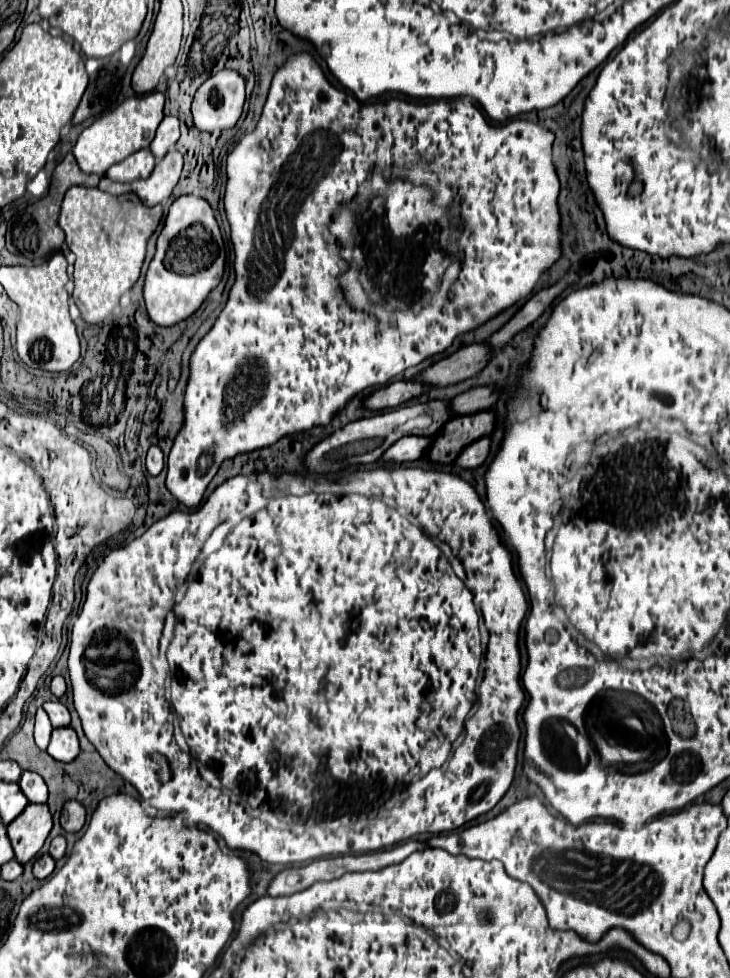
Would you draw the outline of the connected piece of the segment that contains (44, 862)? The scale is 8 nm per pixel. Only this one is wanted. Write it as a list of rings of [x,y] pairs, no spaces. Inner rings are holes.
[[[48,853],[42,855],[42,857],[34,863],[34,877],[36,877],[36,879],[46,879],[46,877],[52,875],[52,871],[54,871],[54,859],[52,859]]]

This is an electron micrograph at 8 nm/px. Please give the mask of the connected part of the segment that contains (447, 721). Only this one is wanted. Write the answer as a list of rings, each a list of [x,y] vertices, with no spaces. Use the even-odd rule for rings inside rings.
[[[394,465],[394,467],[393,467],[393,466],[379,466],[379,467],[377,467],[377,468],[375,468],[375,469],[373,469],[373,470],[365,470],[365,471],[359,471],[359,470],[358,470],[358,471],[356,471],[356,472],[353,472],[353,473],[351,473],[351,474],[350,474],[350,475],[349,475],[349,476],[347,476],[347,477],[345,477],[345,478],[343,478],[343,479],[342,479],[342,480],[335,480],[335,479],[332,479],[332,477],[329,477],[329,479],[328,479],[328,478],[327,478],[327,477],[325,477],[325,476],[318,476],[318,477],[317,477],[317,478],[316,478],[316,477],[311,477],[311,476],[309,476],[309,475],[305,475],[305,476],[302,476],[302,475],[293,475],[293,474],[290,474],[290,477],[292,477],[292,479],[294,479],[294,477],[296,477],[296,495],[298,495],[298,497],[296,497],[296,495],[294,495],[294,493],[284,493],[284,495],[276,495],[276,497],[274,497],[274,499],[270,499],[270,503],[268,503],[268,505],[266,505],[266,507],[264,507],[264,509],[260,509],[260,511],[258,511],[258,513],[254,513],[254,515],[252,515],[252,517],[244,517],[244,519],[242,519],[242,521],[240,521],[240,523],[238,523],[238,525],[236,525],[236,527],[232,527],[232,531],[230,531],[230,533],[228,533],[228,535],[226,535],[226,539],[224,539],[224,543],[222,543],[222,547],[220,547],[220,549],[218,549],[218,551],[214,551],[214,553],[210,553],[210,555],[208,555],[208,557],[206,557],[206,559],[204,559],[204,563],[202,563],[202,567],[200,567],[200,569],[198,569],[198,573],[190,573],[190,567],[192,567],[192,563],[194,563],[194,559],[196,559],[196,555],[198,555],[198,553],[200,553],[200,549],[202,549],[202,545],[204,545],[204,541],[206,541],[206,539],[208,539],[208,535],[210,535],[210,533],[212,533],[212,529],[214,529],[214,527],[216,527],[216,525],[218,525],[218,523],[220,523],[220,519],[214,519],[214,513],[218,513],[218,511],[212,511],[212,509],[208,509],[208,507],[206,507],[206,505],[204,505],[204,507],[200,507],[200,509],[198,509],[198,511],[174,511],[174,513],[170,513],[170,515],[166,515],[166,517],[164,517],[164,519],[160,519],[160,521],[156,521],[156,523],[154,523],[154,525],[152,525],[152,527],[148,527],[148,529],[146,529],[146,533],[144,533],[144,535],[142,535],[142,537],[136,537],[136,539],[134,539],[134,541],[130,541],[130,543],[128,543],[128,545],[124,545],[124,547],[120,547],[120,549],[112,549],[112,551],[110,551],[110,553],[108,553],[108,555],[106,555],[106,557],[104,557],[104,559],[102,559],[102,563],[100,563],[100,565],[98,565],[98,567],[96,567],[96,571],[94,571],[94,575],[92,575],[92,579],[90,579],[90,583],[88,583],[88,593],[86,593],[86,601],[84,601],[84,605],[82,605],[82,611],[80,611],[80,613],[78,613],[78,617],[76,617],[76,623],[74,623],[74,627],[72,627],[72,635],[70,635],[70,655],[68,655],[68,671],[70,671],[70,679],[72,679],[72,689],[74,689],[74,707],[76,707],[76,713],[78,713],[78,715],[80,715],[80,721],[82,721],[82,729],[84,729],[84,735],[86,735],[86,737],[88,737],[88,741],[90,741],[90,743],[92,743],[92,745],[94,745],[94,747],[96,747],[96,751],[98,751],[98,753],[100,753],[100,757],[102,757],[102,759],[104,759],[104,761],[106,761],[106,765],[108,765],[108,767],[110,767],[110,769],[112,769],[112,771],[114,771],[114,773],[118,773],[118,775],[120,775],[120,777],[122,777],[122,779],[124,779],[124,781],[128,781],[128,783],[130,783],[130,785],[134,785],[134,787],[136,787],[136,791],[138,791],[138,793],[140,793],[140,795],[142,795],[142,799],[144,799],[144,801],[146,801],[146,803],[148,803],[148,805],[150,805],[150,807],[152,807],[152,809],[156,809],[156,811],[157,811],[157,812],[158,812],[158,813],[159,813],[159,814],[161,814],[161,815],[173,815],[173,813],[175,813],[175,811],[178,811],[178,812],[177,812],[177,813],[184,813],[184,815],[186,815],[186,817],[188,817],[188,821],[192,821],[192,823],[196,823],[196,825],[204,825],[204,827],[208,827],[208,829],[210,829],[210,831],[214,831],[214,833],[218,833],[218,835],[220,835],[220,837],[222,837],[222,839],[224,839],[224,841],[226,841],[226,847],[228,847],[228,849],[232,849],[232,851],[234,851],[234,849],[238,849],[238,851],[250,851],[250,853],[254,853],[254,855],[258,855],[258,857],[260,857],[260,859],[262,859],[262,861],[266,861],[266,863],[282,863],[282,865],[288,865],[288,863],[306,863],[306,861],[312,861],[312,859],[318,859],[318,857],[324,857],[324,855],[334,855],[334,853],[336,853],[336,851],[338,851],[338,853],[352,853],[352,851],[354,851],[354,853],[368,853],[368,851],[380,851],[380,849],[388,849],[388,847],[394,847],[394,845],[398,845],[398,843],[400,843],[400,841],[406,841],[406,839],[410,839],[410,837],[416,837],[416,835],[422,835],[422,833],[430,833],[430,835],[438,835],[438,833],[446,833],[446,831],[454,831],[454,829],[458,829],[458,827],[462,827],[462,825],[464,825],[464,823],[468,823],[468,821],[472,821],[472,819],[476,819],[476,817],[478,817],[478,815],[482,815],[482,813],[488,813],[488,811],[490,811],[490,809],[492,809],[492,807],[494,807],[494,805],[496,805],[496,803],[498,803],[498,801],[500,801],[500,799],[502,799],[502,797],[504,797],[504,793],[506,793],[506,791],[508,791],[508,787],[510,787],[510,785],[512,785],[512,779],[514,779],[514,771],[516,771],[516,763],[518,763],[518,743],[520,743],[520,735],[522,735],[522,731],[520,731],[520,723],[518,723],[518,711],[520,711],[520,707],[522,707],[522,705],[524,705],[524,689],[522,689],[522,685],[520,685],[520,681],[518,681],[518,679],[520,679],[520,669],[522,669],[522,659],[520,659],[520,645],[518,645],[518,637],[520,637],[520,627],[522,627],[522,619],[524,619],[524,617],[526,617],[526,611],[528,611],[528,601],[526,601],[526,595],[524,595],[524,591],[522,591],[522,583],[520,583],[520,579],[518,579],[518,577],[516,577],[516,573],[514,573],[514,569],[512,569],[512,553],[510,553],[510,549],[508,549],[508,547],[506,547],[506,545],[504,545],[504,543],[502,543],[502,539],[500,539],[500,533],[498,533],[498,527],[496,527],[496,525],[494,525],[494,521],[492,521],[492,517],[490,517],[490,513],[488,513],[488,509],[486,509],[486,507],[484,507],[484,503],[482,503],[482,501],[480,501],[480,497],[478,497],[478,493],[476,493],[476,489],[474,489],[474,487],[472,487],[472,485],[470,485],[470,483],[466,483],[466,481],[464,481],[464,479],[462,479],[462,477],[458,477],[458,475],[454,475],[454,473],[444,473],[444,471],[432,471],[432,469],[422,469],[422,467],[403,467],[403,466],[401,466],[401,465]],[[184,581],[186,581],[186,585],[188,585],[188,589],[186,589],[186,593],[184,593],[184,599],[182,599],[182,601],[180,601],[180,603],[174,603],[174,593],[176,593],[176,589],[178,589],[178,587],[180,587],[180,585],[182,585],[182,583],[184,583]],[[480,635],[481,635],[481,643],[488,643],[488,651],[486,651],[486,671],[484,671],[484,667],[483,667],[483,665],[481,665],[481,666],[480,666],[480,661],[482,661],[482,647],[480,647]],[[134,651],[136,651],[136,655],[142,655],[142,657],[138,657],[138,661],[136,661],[136,659],[134,659],[134,661],[132,661],[132,653],[134,653]],[[169,674],[170,674],[170,677],[172,677],[172,683],[170,683],[170,703],[172,703],[172,709],[174,709],[174,713],[176,713],[176,715],[178,715],[178,721],[180,721],[180,729],[182,729],[182,735],[184,735],[184,739],[186,739],[186,743],[188,743],[188,747],[190,747],[190,753],[192,753],[192,757],[194,757],[194,759],[196,759],[196,761],[202,761],[202,763],[204,763],[204,765],[208,765],[208,767],[212,767],[212,769],[214,769],[214,771],[218,771],[218,773],[220,773],[220,777],[222,777],[222,781],[230,781],[230,783],[232,783],[232,787],[234,787],[234,789],[236,789],[236,795],[240,795],[240,799],[238,799],[238,801],[236,801],[236,803],[228,803],[228,795],[224,795],[224,793],[222,793],[222,791],[216,791],[216,789],[212,789],[212,787],[208,787],[208,783],[206,783],[206,781],[204,781],[204,779],[202,779],[202,777],[200,777],[200,773],[198,773],[198,769],[196,769],[196,765],[194,765],[194,763],[192,763],[192,759],[186,759],[186,755],[184,755],[184,753],[182,753],[182,751],[180,751],[180,749],[178,749],[178,745],[176,745],[176,743],[174,743],[174,737],[172,737],[172,711],[170,711],[170,707],[168,707],[168,701],[166,701],[166,697],[164,697],[164,679],[166,679],[166,678],[167,678],[167,677],[168,677],[168,675],[169,675]],[[479,686],[480,686],[480,695],[478,695],[478,699],[480,699],[480,707],[478,707],[478,711],[476,711],[476,713],[474,713],[474,715],[468,715],[468,713],[470,713],[470,709],[472,709],[472,705],[474,705],[474,701],[476,701],[476,691],[474,691],[474,689],[476,689],[476,690],[477,690],[477,689],[478,689],[478,688],[479,688]],[[462,729],[466,729],[466,739],[464,739],[464,743],[462,743],[462,745],[456,745],[456,747],[452,747],[452,745],[454,745],[454,741],[456,741],[456,737],[458,737],[458,735],[460,735],[460,733],[462,733]],[[156,755],[162,755],[162,757],[164,757],[164,759],[166,759],[166,763],[168,763],[168,765],[170,765],[170,779],[166,779],[166,781],[164,781],[164,779],[162,779],[162,777],[160,777],[160,771],[158,771],[158,763],[156,763],[156,759],[154,759],[154,757],[156,757]],[[440,767],[442,767],[442,769],[446,769],[446,777],[448,777],[448,779],[446,779],[446,781],[440,781],[440,785],[438,785],[438,787],[436,787],[436,789],[428,789],[428,791],[426,791],[426,793],[428,793],[428,795],[402,795],[402,793],[406,793],[406,789],[408,789],[408,787],[410,787],[410,785],[414,785],[414,783],[418,783],[418,781],[420,781],[420,779],[424,779],[424,777],[426,777],[426,775],[428,775],[428,773],[430,773],[430,771],[432,771],[432,769],[440,769]],[[244,805],[248,805],[248,807],[252,807],[252,809],[260,809],[260,813],[264,813],[264,815],[274,815],[274,817],[276,817],[276,819],[278,819],[278,821],[280,821],[280,823],[296,823],[296,825],[282,825],[282,827],[278,827],[278,825],[270,825],[270,823],[264,823],[264,819],[262,819],[262,821],[258,821],[258,819],[252,819],[252,817],[250,817],[250,815],[246,815],[246,813],[244,813]]]

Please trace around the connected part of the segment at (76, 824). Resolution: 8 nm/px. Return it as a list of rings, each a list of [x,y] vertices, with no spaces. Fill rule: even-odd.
[[[74,799],[66,801],[62,817],[60,817],[60,823],[62,823],[64,831],[78,833],[84,827],[84,821],[86,821],[86,809],[78,801],[74,801]]]

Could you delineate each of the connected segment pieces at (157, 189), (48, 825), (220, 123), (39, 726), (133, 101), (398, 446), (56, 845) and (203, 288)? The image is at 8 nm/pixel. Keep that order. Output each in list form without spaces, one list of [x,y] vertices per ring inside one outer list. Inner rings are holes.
[[[174,147],[168,151],[168,155],[156,163],[152,175],[148,179],[132,181],[132,191],[146,203],[148,207],[168,201],[172,195],[172,189],[176,187],[182,171],[182,153],[178,153]]]
[[[28,805],[10,825],[8,837],[12,841],[18,863],[28,863],[44,845],[52,829],[52,815],[48,805]]]
[[[216,73],[200,85],[192,101],[194,125],[200,131],[232,129],[242,115],[244,79],[234,73]]]
[[[40,707],[38,713],[36,713],[36,725],[34,725],[34,739],[36,739],[36,745],[44,751],[50,743],[50,733],[52,733],[52,725],[50,725],[50,719],[46,715],[46,711]]]
[[[150,91],[146,95],[136,95],[130,99],[124,99],[124,103],[120,103],[114,111],[98,117],[88,129],[84,129],[80,133],[80,137],[72,149],[80,169],[84,173],[104,175],[114,163],[126,159],[128,155],[140,151],[140,149],[148,149],[160,121],[164,119],[162,109],[164,109],[164,93]]]
[[[408,435],[400,441],[396,441],[386,453],[384,453],[384,461],[396,461],[396,463],[404,463],[404,461],[416,461],[422,455],[426,455],[428,447],[432,445],[436,435],[432,437],[418,437],[418,435]]]
[[[60,835],[60,837],[54,837],[52,843],[50,843],[50,855],[58,861],[66,855],[66,839]]]
[[[180,195],[166,215],[158,237],[156,255],[144,277],[144,303],[156,325],[170,327],[190,317],[208,293],[220,283],[224,273],[224,241],[214,211],[206,199],[196,195]]]

